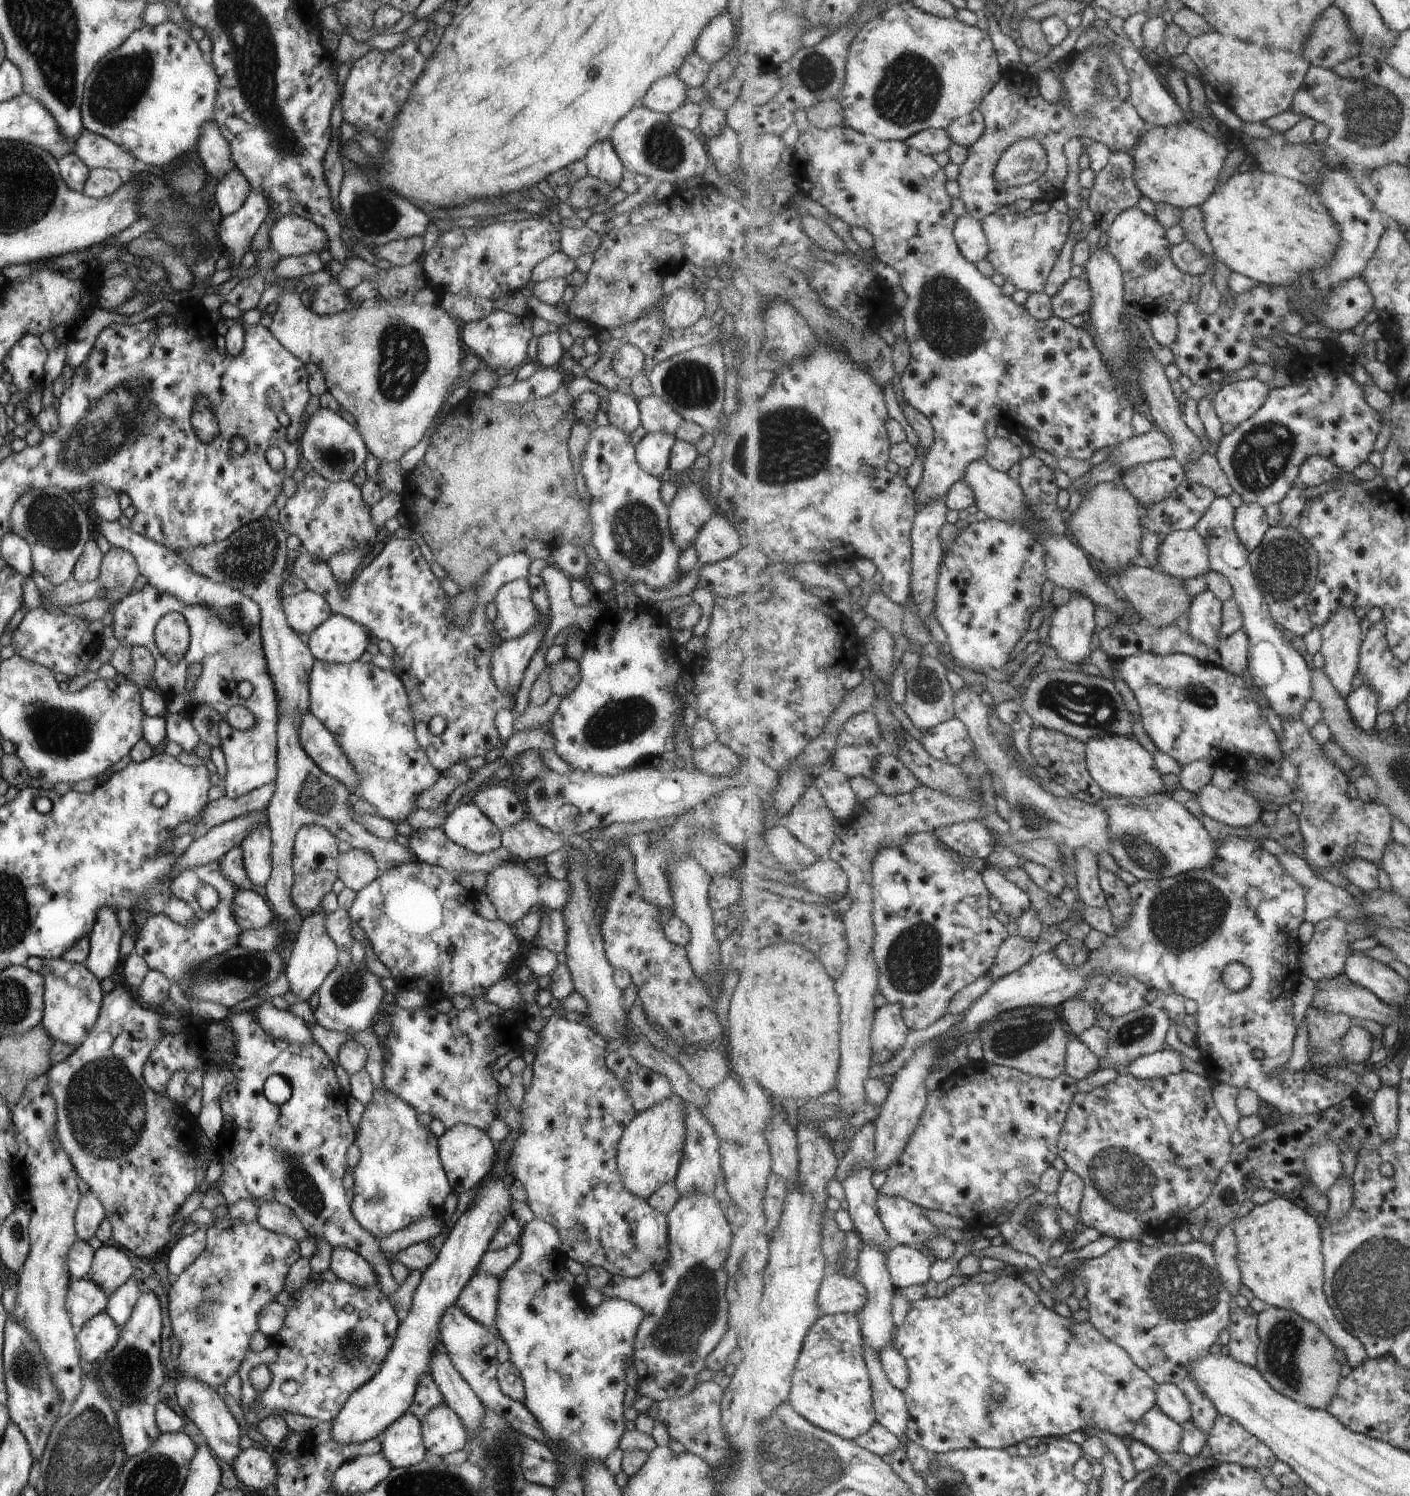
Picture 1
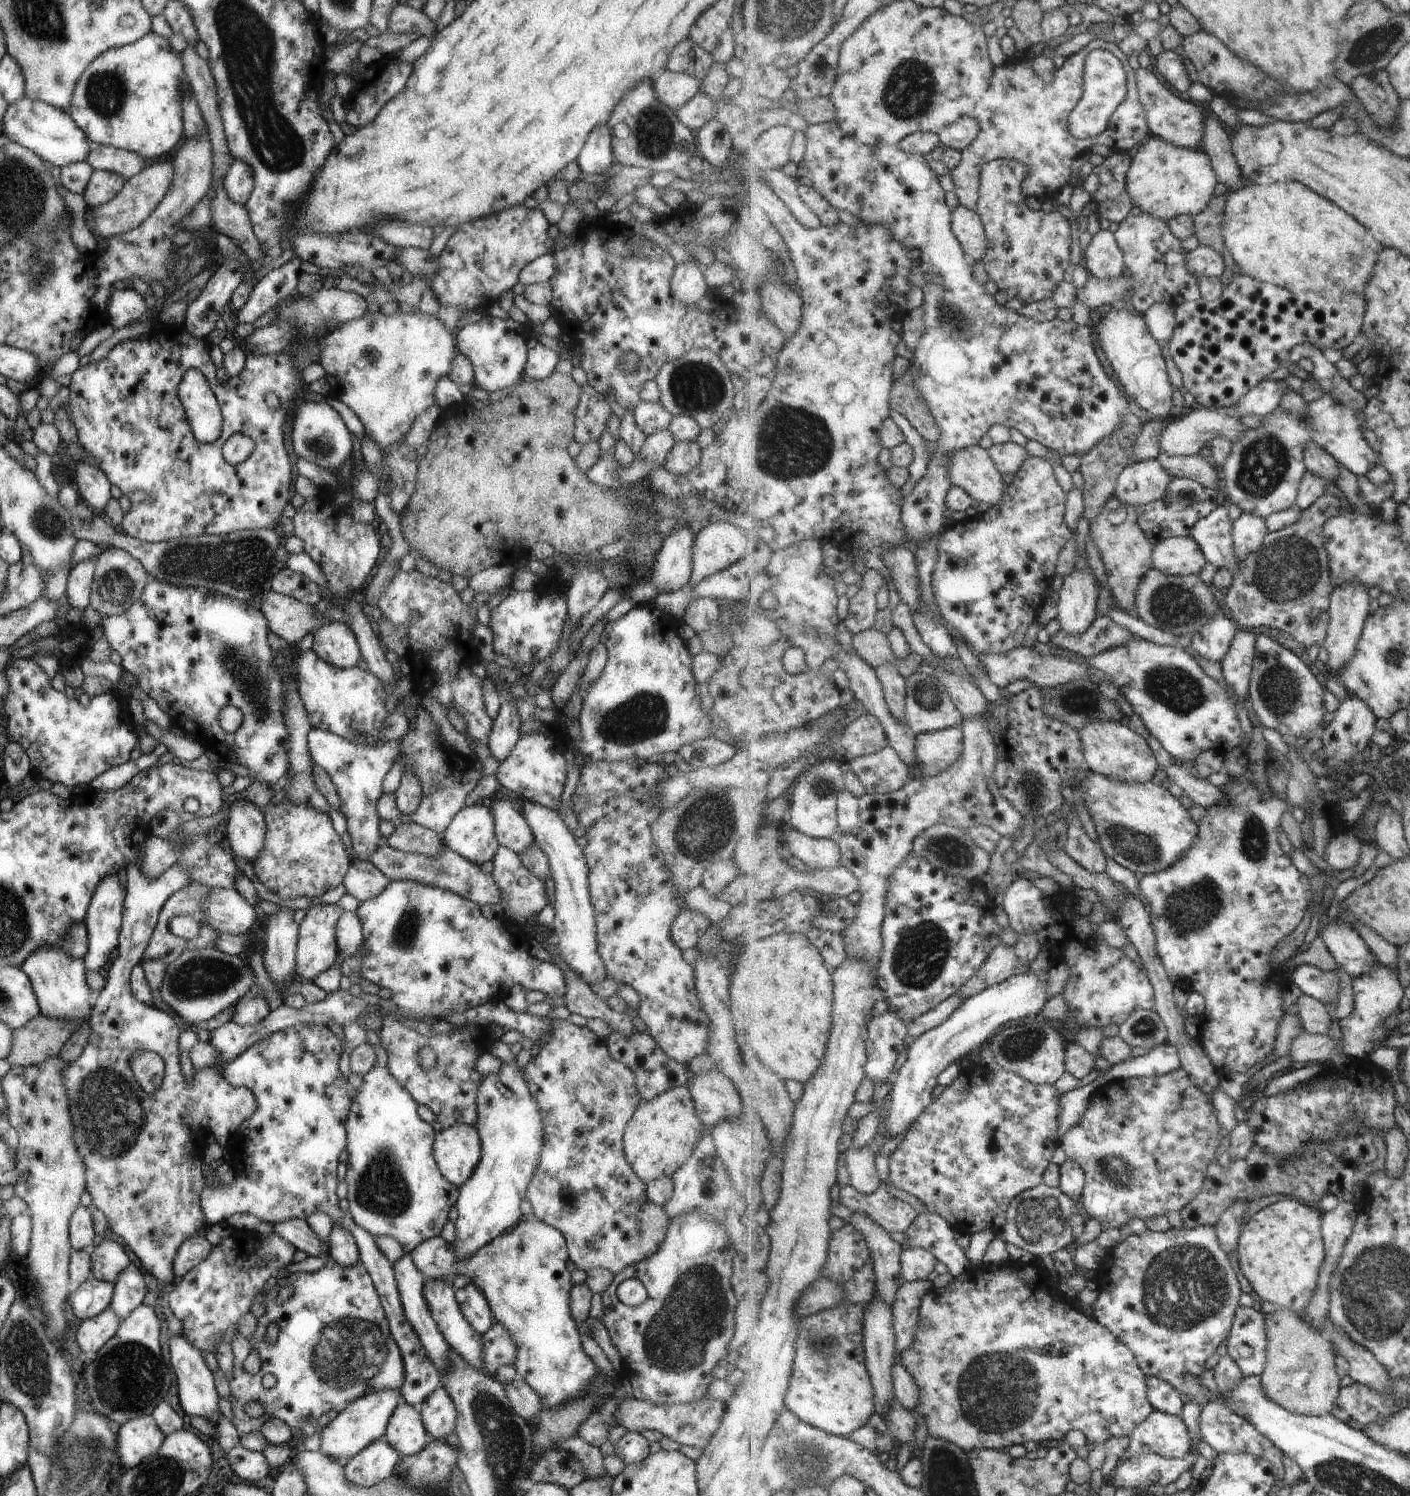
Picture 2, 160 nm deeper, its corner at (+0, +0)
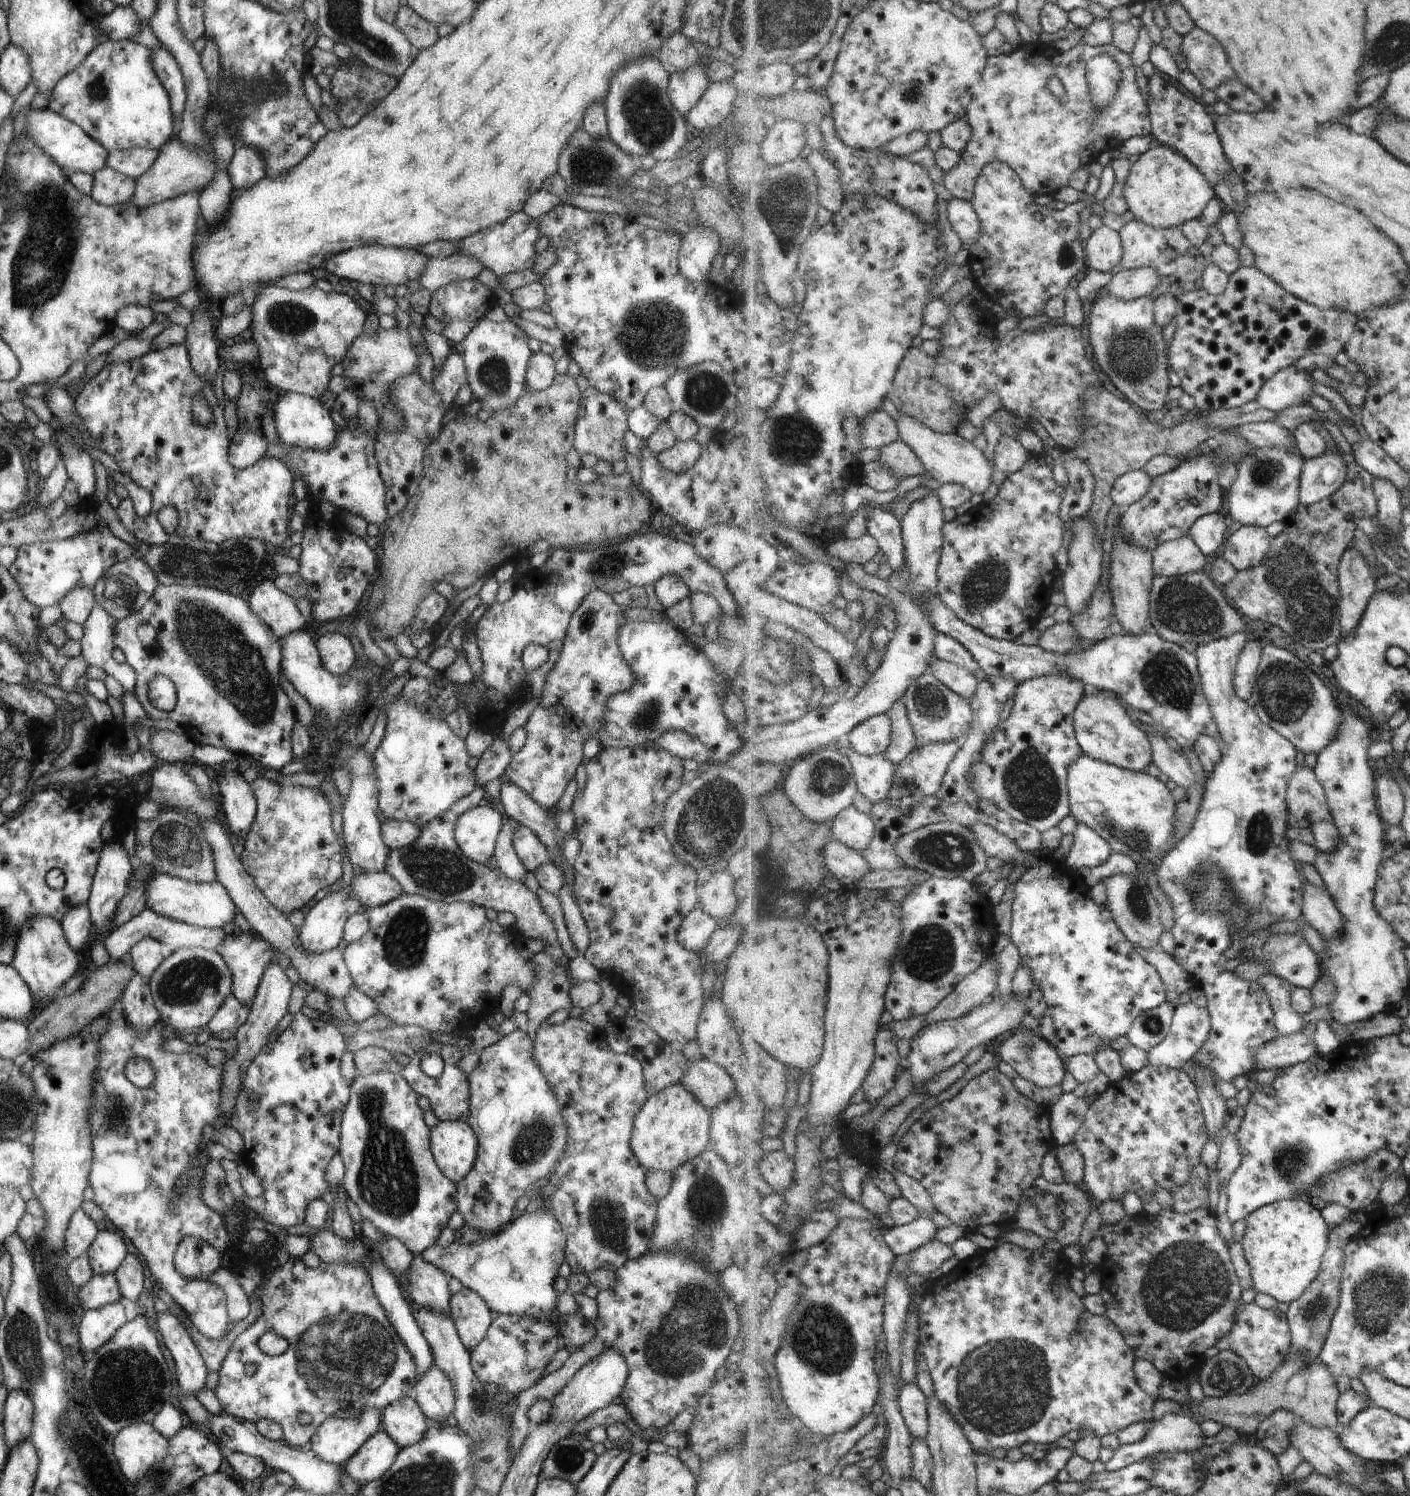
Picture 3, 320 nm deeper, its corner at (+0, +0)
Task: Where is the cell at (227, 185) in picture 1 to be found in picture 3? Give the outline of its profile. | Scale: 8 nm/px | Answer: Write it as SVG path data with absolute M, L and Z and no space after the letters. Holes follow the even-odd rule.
M241 146L234 150L226 170L232 188L243 190L264 177L265 164L258 150L251 146Z

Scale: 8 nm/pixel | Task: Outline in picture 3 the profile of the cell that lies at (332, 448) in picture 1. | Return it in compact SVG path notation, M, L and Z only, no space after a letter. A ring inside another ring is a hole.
M298 393L275 394L271 407L275 418L275 429L282 445L307 448L307 450L329 450L337 438L337 428L329 410L323 408L318 399Z

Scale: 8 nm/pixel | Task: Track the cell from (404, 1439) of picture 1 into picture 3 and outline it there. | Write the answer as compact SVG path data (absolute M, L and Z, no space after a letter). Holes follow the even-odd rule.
M410 1395L399 1398L382 1409L381 1425L383 1432L401 1449L421 1440L428 1422Z

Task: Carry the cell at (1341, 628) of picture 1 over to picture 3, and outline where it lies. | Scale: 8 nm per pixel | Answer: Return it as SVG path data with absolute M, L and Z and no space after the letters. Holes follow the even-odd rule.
M1349 547L1340 565L1340 625L1344 638L1353 634L1377 592L1375 578L1359 550Z

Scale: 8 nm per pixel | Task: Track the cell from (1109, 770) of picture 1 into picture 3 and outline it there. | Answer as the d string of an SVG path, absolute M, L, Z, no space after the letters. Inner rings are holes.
M1089 688L1078 705L1076 715L1074 716L1074 725L1077 742L1079 742L1087 756L1091 756L1091 758L1095 758L1097 761L1107 762L1107 764L1113 764L1113 766L1119 766L1119 768L1125 768L1133 772L1144 772L1143 770L1153 763L1153 746L1151 745L1149 734L1139 730L1129 720L1129 714L1125 712L1125 708L1108 691Z

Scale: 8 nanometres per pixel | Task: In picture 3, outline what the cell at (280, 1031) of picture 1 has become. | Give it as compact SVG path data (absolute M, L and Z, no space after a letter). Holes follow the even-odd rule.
M229 994L219 1010L213 1014L213 1017L207 1022L205 1030L212 1036L223 1030L233 1030L242 1026L246 1022L250 1012L250 1005L239 1002L235 996Z

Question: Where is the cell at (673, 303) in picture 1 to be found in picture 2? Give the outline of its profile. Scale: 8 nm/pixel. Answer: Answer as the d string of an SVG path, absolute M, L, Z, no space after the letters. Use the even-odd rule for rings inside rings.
M695 261L676 264L670 279L670 292L674 300L687 305L696 304L709 292L703 267Z

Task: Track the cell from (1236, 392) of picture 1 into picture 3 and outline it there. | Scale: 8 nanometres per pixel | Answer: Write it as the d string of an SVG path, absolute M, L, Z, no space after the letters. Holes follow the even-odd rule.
M1291 366L1273 376L1273 379L1270 379L1264 388L1261 388L1255 402L1261 408L1267 408L1275 413L1295 406L1307 405L1315 394L1313 381L1311 372L1303 372Z

